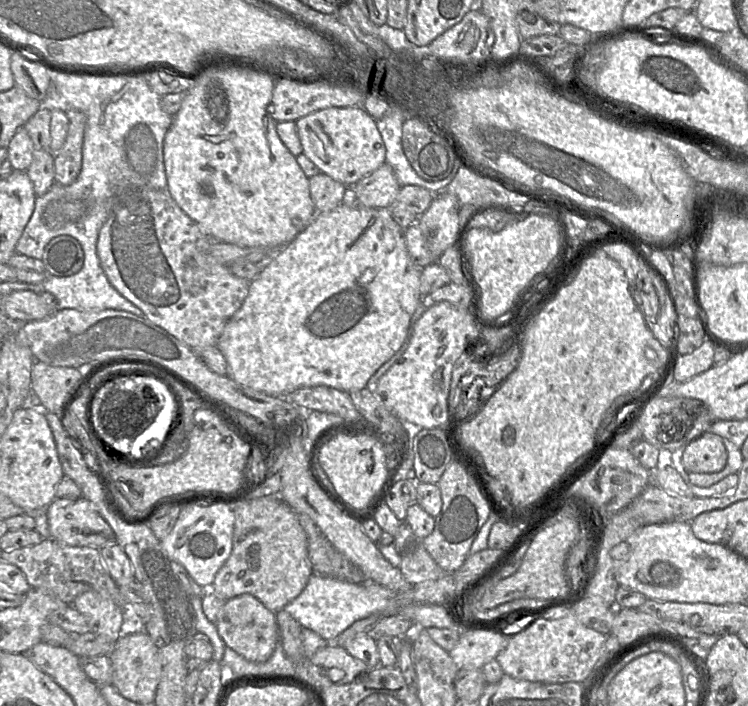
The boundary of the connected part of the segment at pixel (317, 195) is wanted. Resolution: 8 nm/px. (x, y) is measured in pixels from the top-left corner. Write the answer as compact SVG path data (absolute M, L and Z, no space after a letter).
M323 172L309 178L309 187L317 213L332 210L340 205L348 189Z

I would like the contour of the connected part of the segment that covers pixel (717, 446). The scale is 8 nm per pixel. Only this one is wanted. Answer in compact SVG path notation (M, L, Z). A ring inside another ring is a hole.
M705 432L685 442L682 464L688 473L716 473L726 465L728 453L722 437Z

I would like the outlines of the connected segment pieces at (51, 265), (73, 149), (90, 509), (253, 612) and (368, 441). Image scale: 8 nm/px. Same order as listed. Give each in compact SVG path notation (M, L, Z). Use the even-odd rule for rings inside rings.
M60 235L46 245L41 260L48 275L68 277L82 269L84 251L78 240L69 235Z
M79 110L64 112L70 123L62 148L54 153L54 167L56 183L69 185L76 180L81 171L87 119Z
M59 498L53 500L46 508L51 538L72 547L102 548L116 545L116 536L107 521L85 498Z
M248 593L226 600L215 625L226 646L251 662L266 662L272 656L279 641L276 613Z
M340 435L320 450L320 468L338 495L352 508L363 509L376 494L386 476L387 453L382 445L368 436Z

